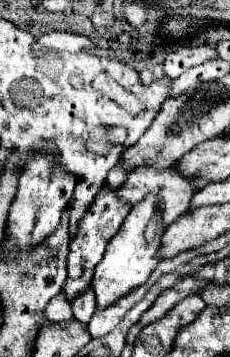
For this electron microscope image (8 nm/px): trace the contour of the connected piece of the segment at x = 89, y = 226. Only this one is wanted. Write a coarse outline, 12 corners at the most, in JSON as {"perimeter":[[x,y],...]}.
{"perimeter":[[108,184],[70,242],[68,300],[92,282],[132,206]]}

